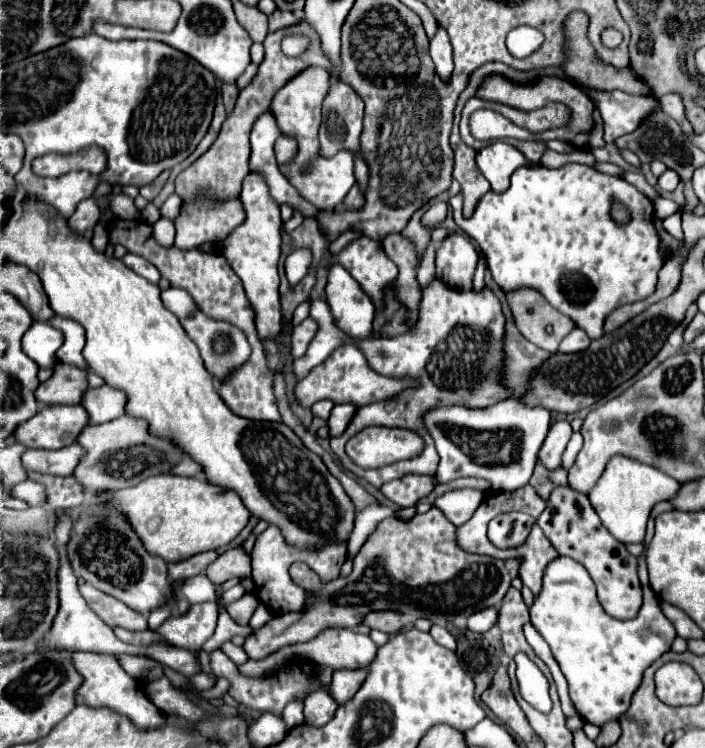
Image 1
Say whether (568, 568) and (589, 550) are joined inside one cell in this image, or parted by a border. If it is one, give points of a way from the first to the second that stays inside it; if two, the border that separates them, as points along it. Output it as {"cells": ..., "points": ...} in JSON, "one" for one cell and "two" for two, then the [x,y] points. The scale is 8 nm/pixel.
{"cells":"two","points":[[559,556],[571,557],[586,567],[592,581],[595,583],[597,600],[610,617],[613,617],[615,620],[631,620]]}

